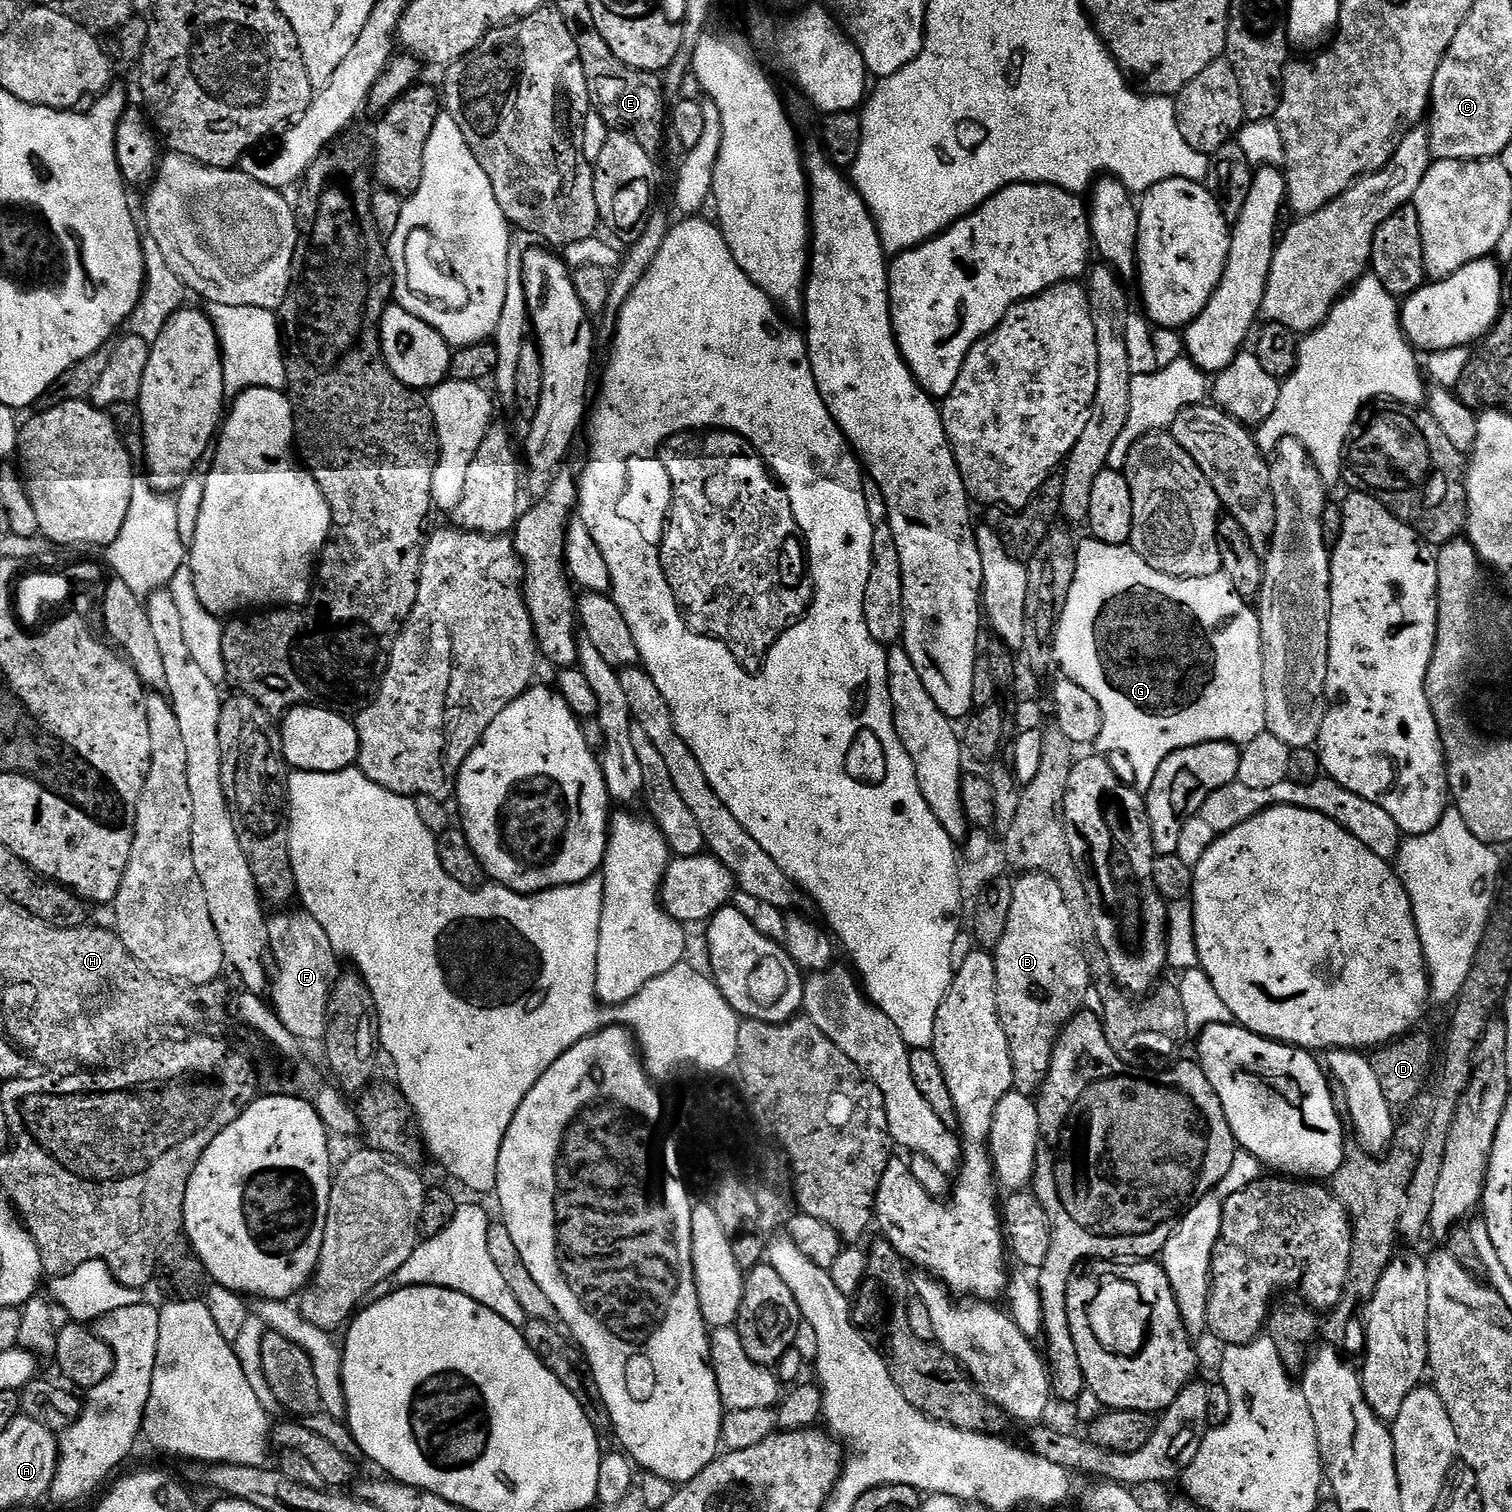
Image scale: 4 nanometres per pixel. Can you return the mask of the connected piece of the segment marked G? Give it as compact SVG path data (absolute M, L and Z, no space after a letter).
M1087 538L1088 540L1079 541L1076 550L1076 569L1074 570L1074 582L1070 586L1070 598L1066 598L1066 606L1062 610L1060 615L1060 621L1056 627L1056 638L1054 641L1054 660L1060 668L1065 677L1073 680L1078 686L1082 686L1098 702L1098 706L1101 707L1101 718L1103 724L1101 726L1100 737L1096 740L1095 747L1099 749L1101 753L1109 754L1108 752L1121 752L1122 755L1128 756L1128 764L1132 767L1132 772L1136 775L1134 784L1141 793L1147 794L1150 790L1150 782L1154 782L1154 774L1158 774L1158 766L1162 766L1164 759L1170 754L1174 754L1178 750L1182 750L1186 746L1198 746L1202 742L1210 742L1211 740L1228 740L1231 744L1237 746L1243 746L1254 738L1258 738L1266 731L1268 723L1266 722L1266 690L1264 689L1264 683L1262 682L1262 674L1264 673L1264 667L1262 666L1262 634L1260 633L1260 618L1257 609L1253 607L1249 601L1244 600L1239 594L1238 590L1234 590L1234 582L1228 573L1221 570L1210 574L1206 578L1178 578L1177 576L1171 576L1170 574L1162 574L1158 570L1154 570L1154 566L1150 566L1144 561L1141 556L1138 555L1130 546L1123 544L1107 544L1101 540L1095 538Z

